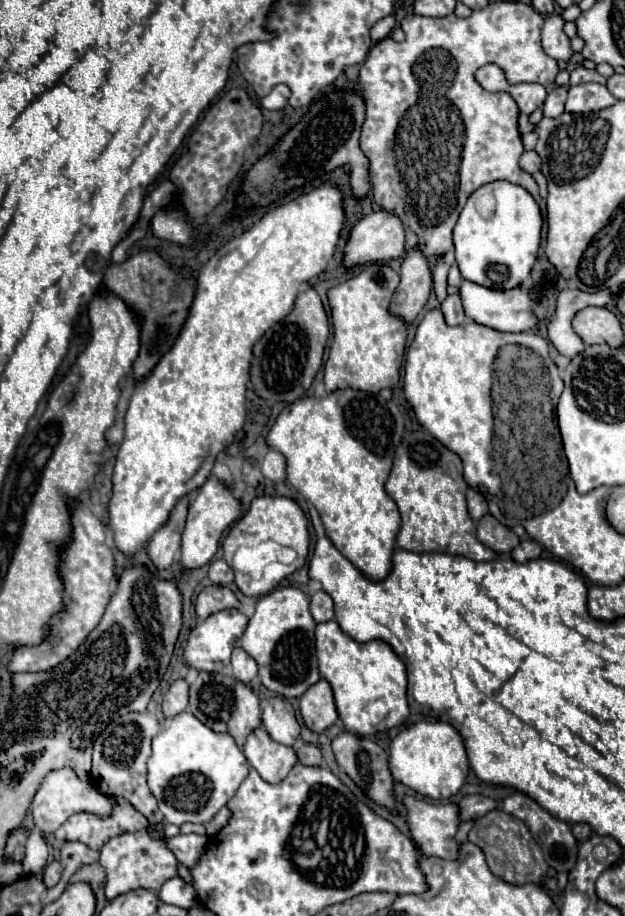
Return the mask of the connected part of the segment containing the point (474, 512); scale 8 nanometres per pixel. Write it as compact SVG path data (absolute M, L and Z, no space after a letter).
M467 489L467 507L469 507L469 515L473 521L479 521L485 513L487 513L487 501L485 497L475 491L475 489Z

